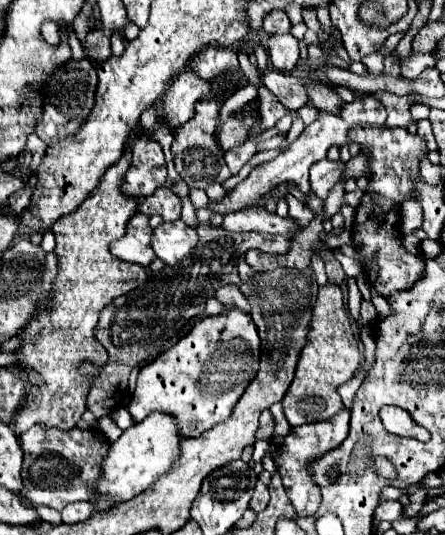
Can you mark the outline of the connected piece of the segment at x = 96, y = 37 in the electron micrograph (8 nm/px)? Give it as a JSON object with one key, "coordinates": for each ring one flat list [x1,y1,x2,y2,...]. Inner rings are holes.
{"coordinates":[[90,31,86,35,86,49,88,49,90,57,102,61,102,59,110,57,110,37,102,31]]}

